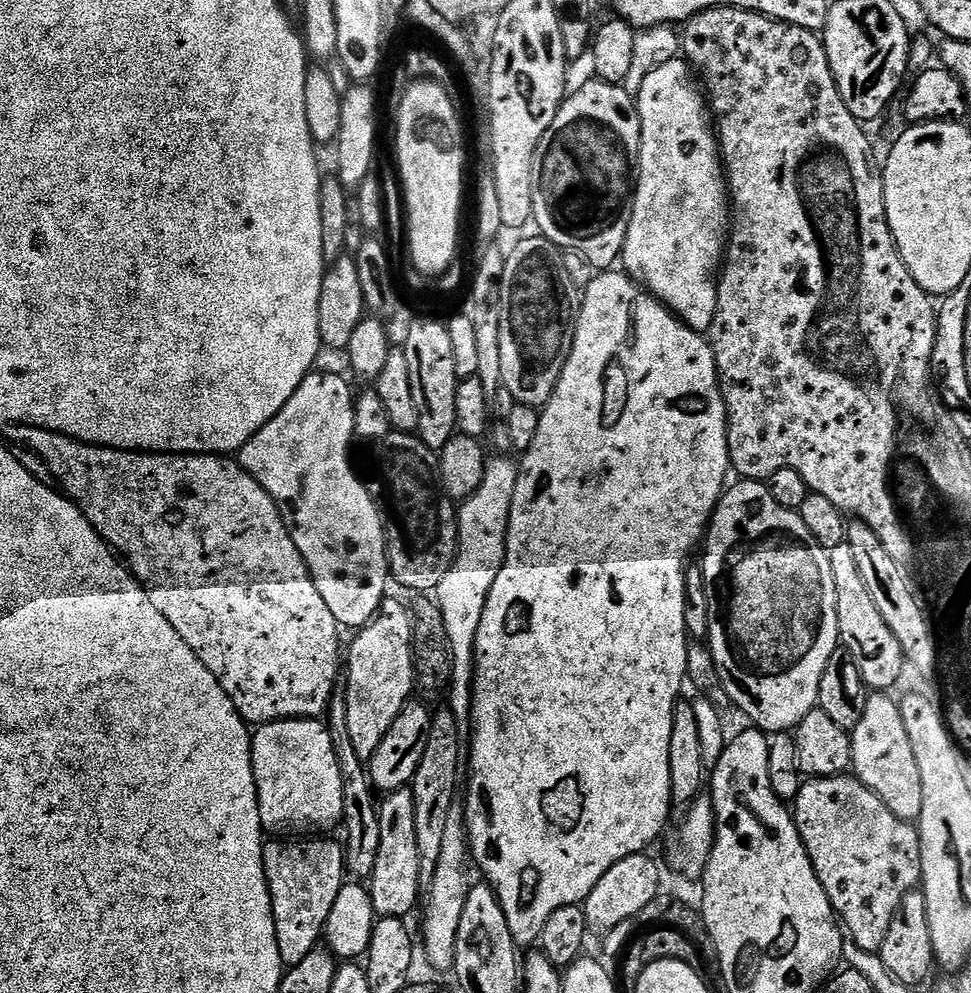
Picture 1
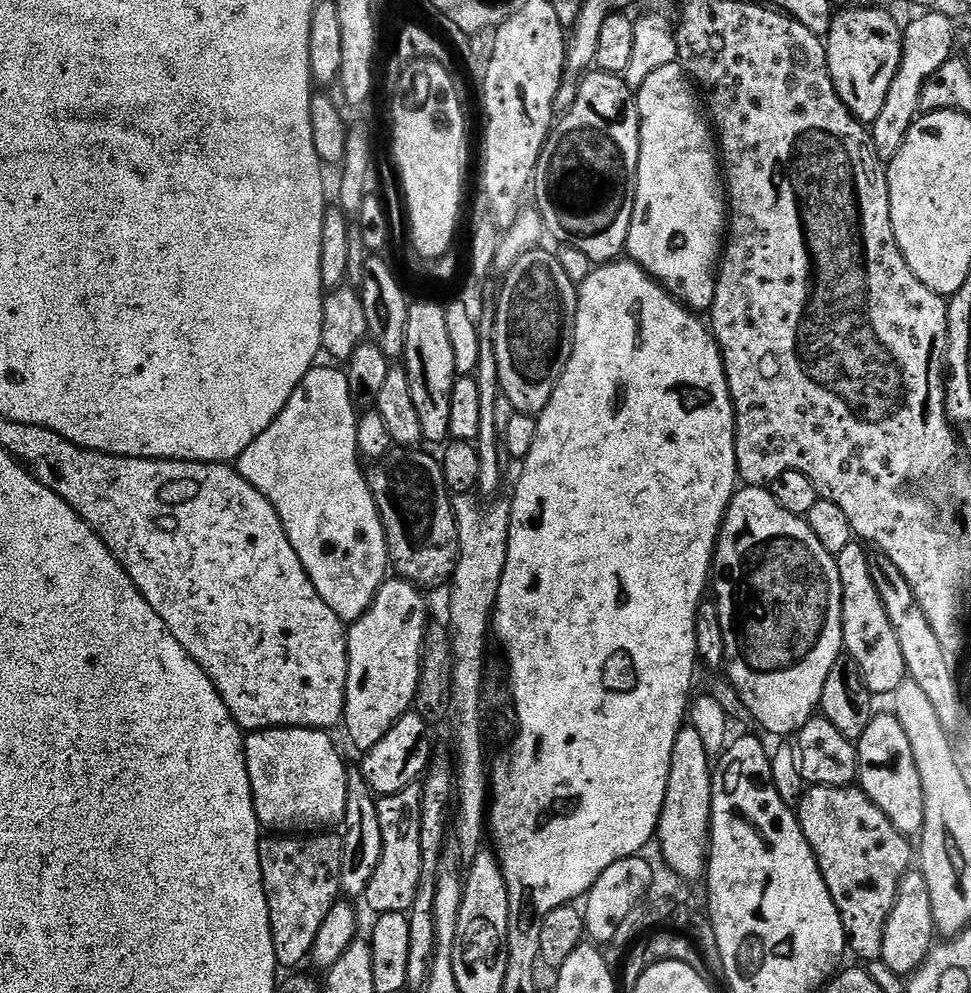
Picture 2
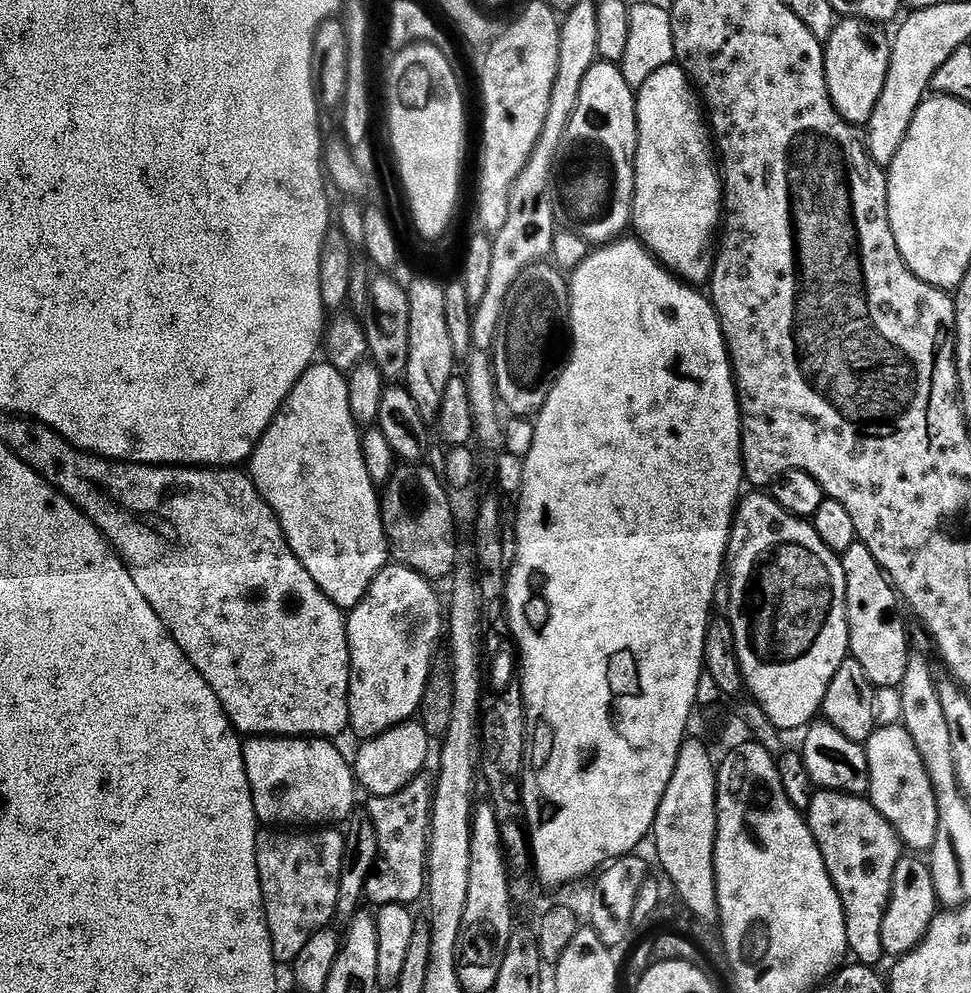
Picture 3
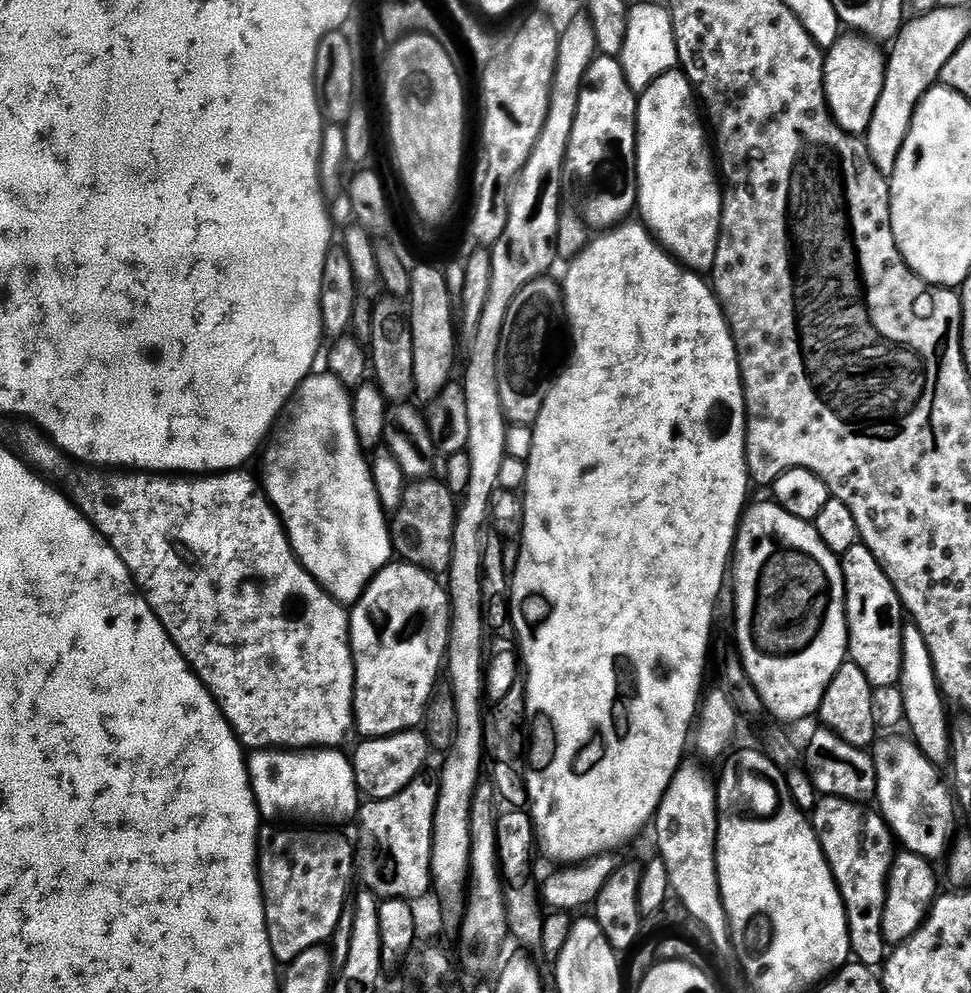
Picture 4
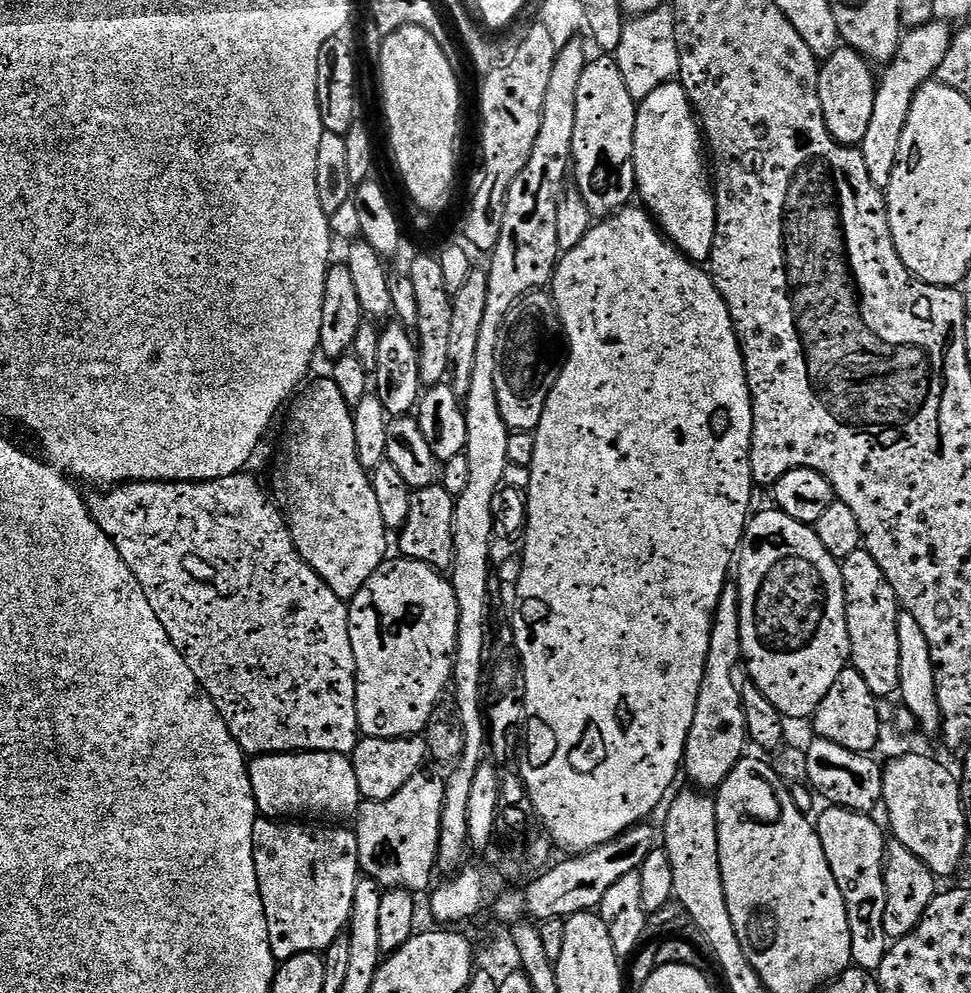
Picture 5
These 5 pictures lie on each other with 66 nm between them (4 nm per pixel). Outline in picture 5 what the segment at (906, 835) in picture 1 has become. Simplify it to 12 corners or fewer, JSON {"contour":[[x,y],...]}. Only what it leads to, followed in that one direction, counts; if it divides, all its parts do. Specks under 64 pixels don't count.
{"contour":[[867,812],[814,827],[848,911],[852,964],[888,953],[886,844]]}

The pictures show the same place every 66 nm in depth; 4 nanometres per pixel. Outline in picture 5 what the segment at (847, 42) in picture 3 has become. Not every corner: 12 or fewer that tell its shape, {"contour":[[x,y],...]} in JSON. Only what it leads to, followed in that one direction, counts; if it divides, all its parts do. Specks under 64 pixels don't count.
{"contour":[[837,47],[820,69],[824,121],[864,143],[878,87],[873,65]]}

